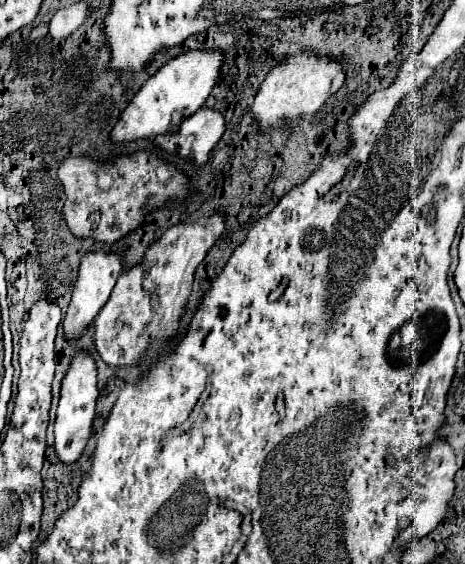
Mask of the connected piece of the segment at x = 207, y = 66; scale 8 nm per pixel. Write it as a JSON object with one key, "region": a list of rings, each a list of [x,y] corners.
{"region":[[[193,50],[169,60],[133,96],[125,112],[119,116],[117,126],[111,130],[109,140],[113,144],[123,144],[141,138],[153,138],[157,134],[165,134],[171,128],[173,114],[181,114],[181,118],[189,118],[191,114],[195,114],[215,86],[219,78],[221,62],[223,62],[223,52],[219,50],[203,50],[203,52]]]}

